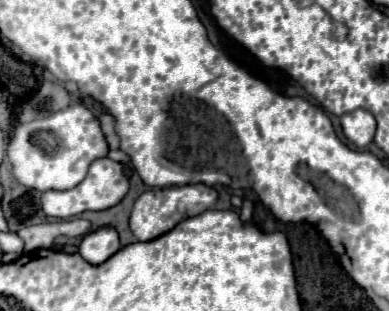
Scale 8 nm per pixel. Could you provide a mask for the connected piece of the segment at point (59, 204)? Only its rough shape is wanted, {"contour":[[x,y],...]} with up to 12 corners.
{"contour":[[90,164],[72,190],[42,194],[46,216],[106,210],[126,196],[122,164]]}

